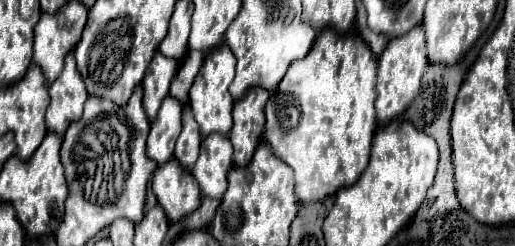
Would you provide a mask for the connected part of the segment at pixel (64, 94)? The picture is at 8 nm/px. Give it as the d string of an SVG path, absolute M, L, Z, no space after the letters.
M73 53L65 57L61 75L53 85L49 85L49 95L51 95L51 103L45 113L47 131L63 135L73 121L81 119L83 105L87 99L87 91L81 81L81 75L77 73Z

